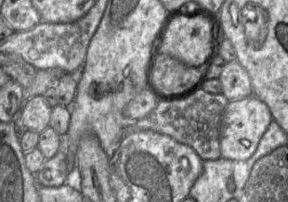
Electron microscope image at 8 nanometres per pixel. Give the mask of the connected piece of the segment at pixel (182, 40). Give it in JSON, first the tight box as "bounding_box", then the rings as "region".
{"bounding_box":[161,16,210,67],"region":[[[202,16],[175,18],[166,32],[161,55],[191,67],[202,65],[210,53],[210,29],[209,20]]]}

